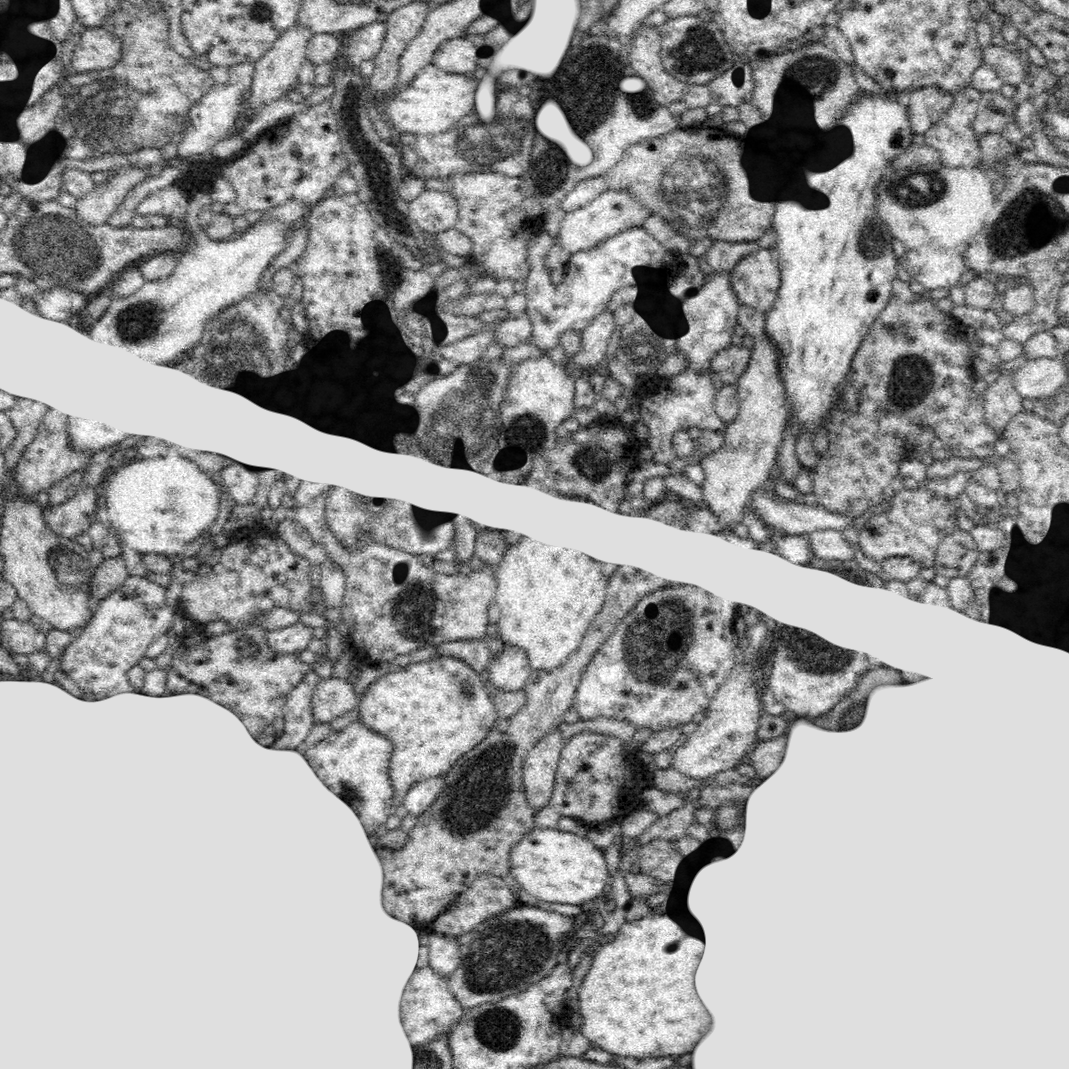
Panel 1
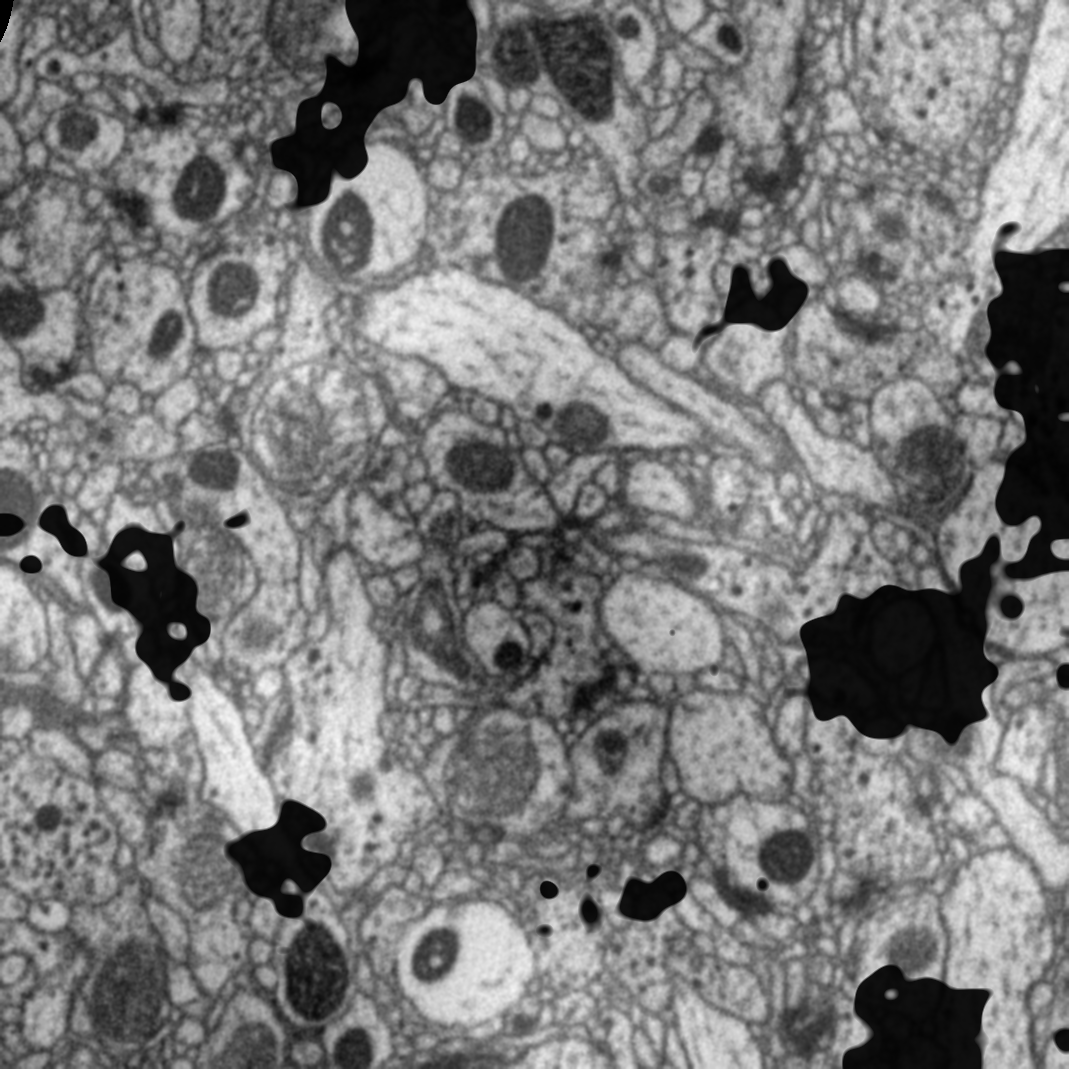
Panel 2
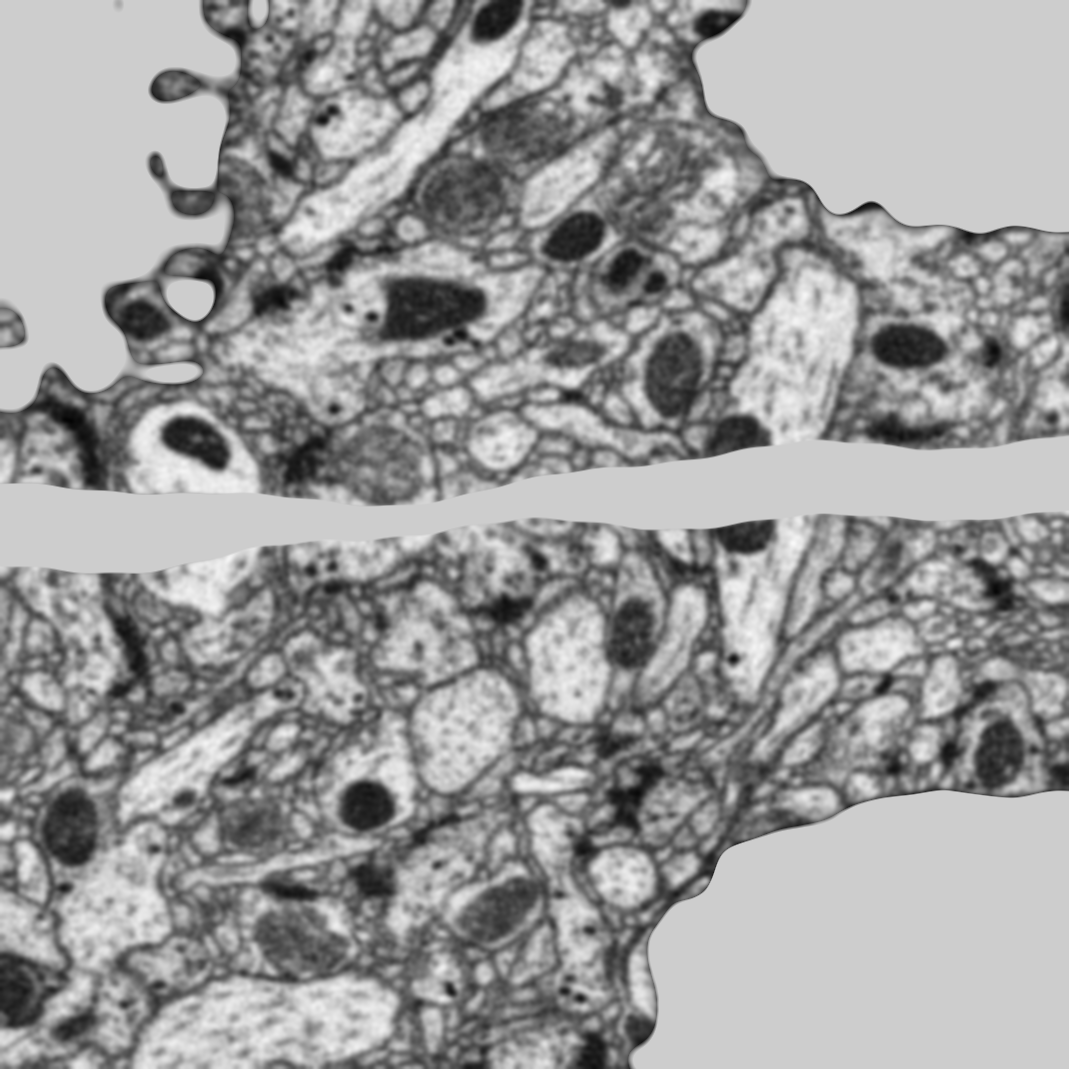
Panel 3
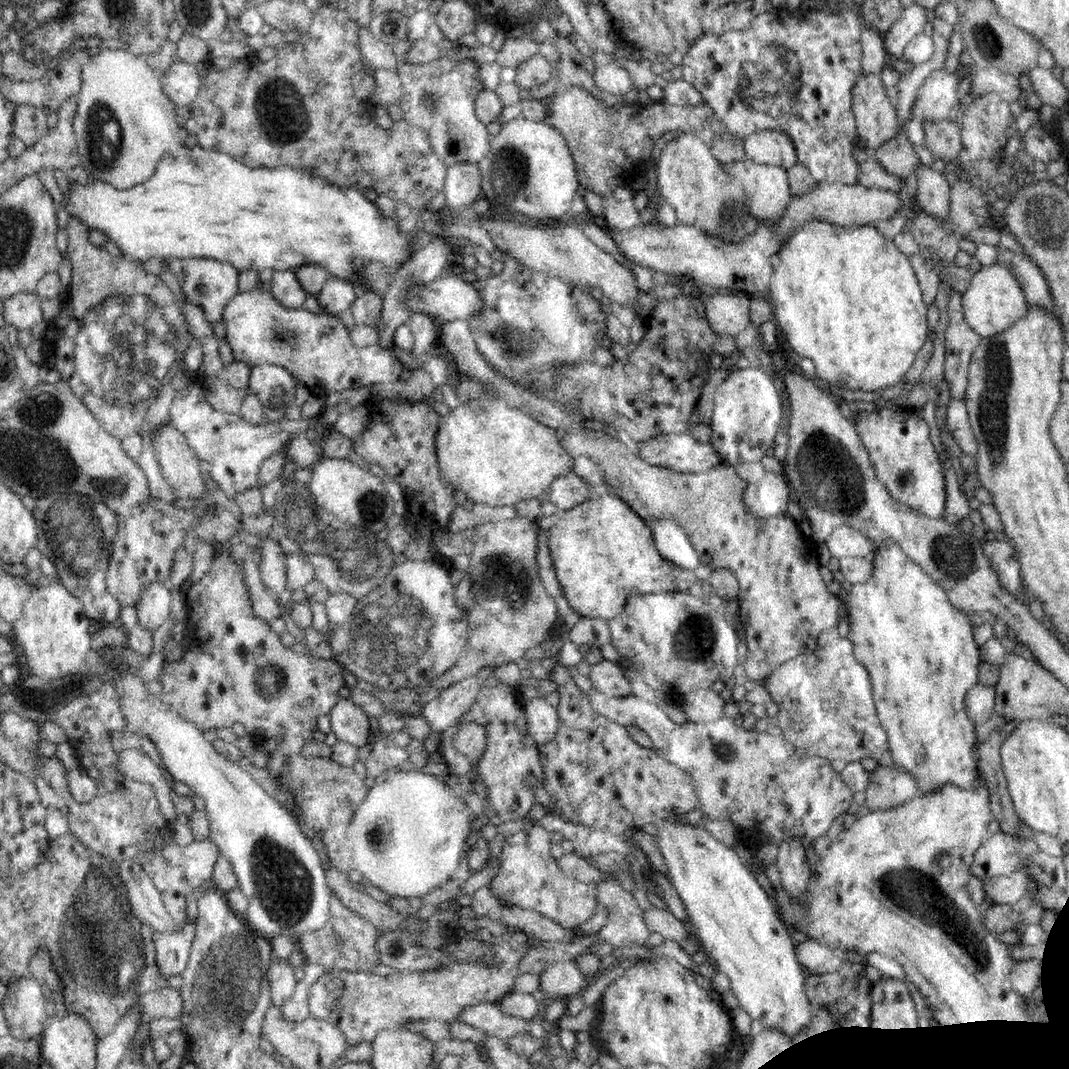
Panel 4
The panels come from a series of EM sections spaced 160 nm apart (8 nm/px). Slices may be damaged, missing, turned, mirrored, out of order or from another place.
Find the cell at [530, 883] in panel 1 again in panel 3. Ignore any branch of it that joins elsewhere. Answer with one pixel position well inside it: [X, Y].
[625, 877]

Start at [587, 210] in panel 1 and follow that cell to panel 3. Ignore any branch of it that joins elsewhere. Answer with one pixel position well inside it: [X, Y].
[426, 301]

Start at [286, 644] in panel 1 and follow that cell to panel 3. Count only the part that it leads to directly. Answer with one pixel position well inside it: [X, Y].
[271, 669]

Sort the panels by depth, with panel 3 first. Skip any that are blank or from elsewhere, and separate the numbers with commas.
3, 2, 4, 1

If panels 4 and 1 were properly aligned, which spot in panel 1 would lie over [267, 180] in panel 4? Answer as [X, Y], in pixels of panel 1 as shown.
[848, 352]

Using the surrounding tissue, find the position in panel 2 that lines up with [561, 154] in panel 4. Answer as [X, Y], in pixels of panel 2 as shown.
[784, 355]

